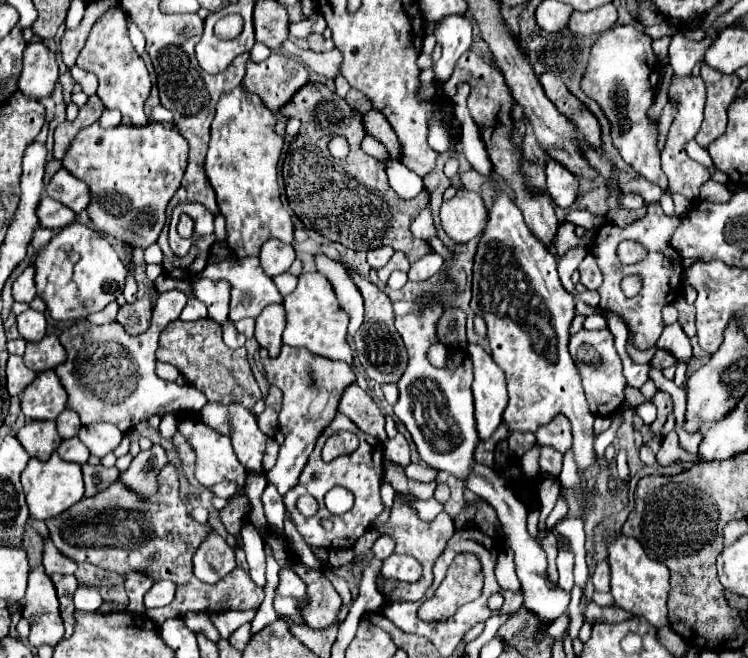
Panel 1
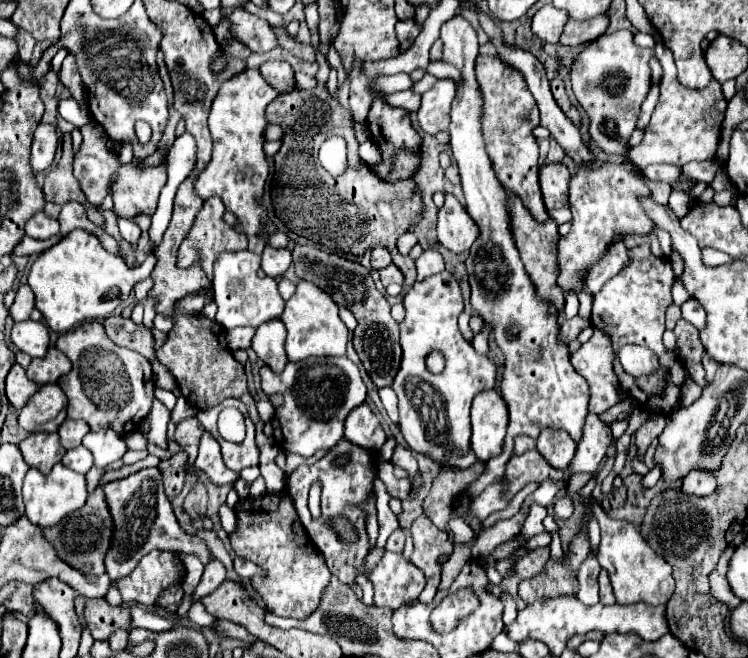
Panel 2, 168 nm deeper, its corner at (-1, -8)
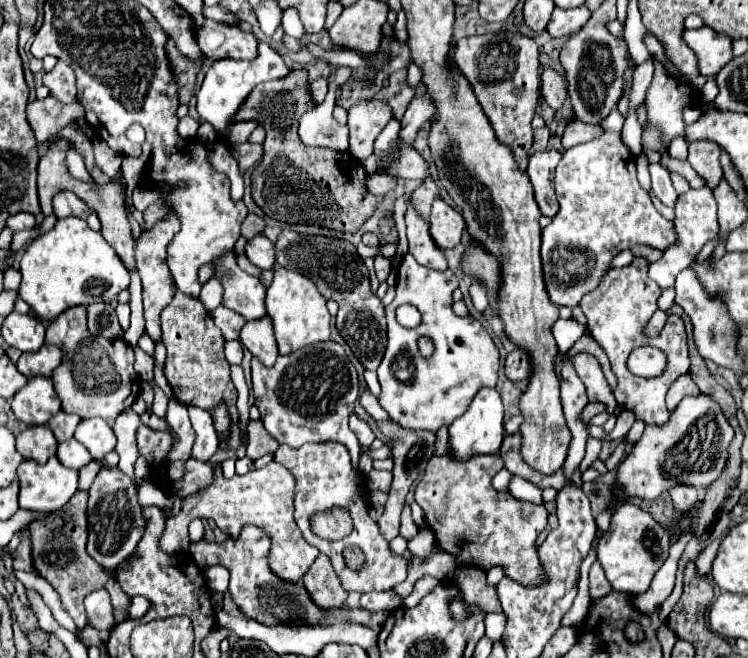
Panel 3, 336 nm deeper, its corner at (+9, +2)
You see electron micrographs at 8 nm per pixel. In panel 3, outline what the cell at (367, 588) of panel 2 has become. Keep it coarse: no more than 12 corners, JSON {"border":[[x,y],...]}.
{"border":[[394,590],[362,594],[368,610],[396,610],[404,602]]}

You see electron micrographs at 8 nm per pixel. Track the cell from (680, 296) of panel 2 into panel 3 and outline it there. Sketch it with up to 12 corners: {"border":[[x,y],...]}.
{"border":[[710,188],[676,200],[676,242],[650,264],[650,278],[674,288],[702,246],[718,236]]}

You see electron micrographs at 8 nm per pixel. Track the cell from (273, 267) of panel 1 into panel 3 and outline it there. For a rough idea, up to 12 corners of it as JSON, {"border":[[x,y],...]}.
{"border":[[266,236],[248,240],[246,256],[270,270],[276,248]]}

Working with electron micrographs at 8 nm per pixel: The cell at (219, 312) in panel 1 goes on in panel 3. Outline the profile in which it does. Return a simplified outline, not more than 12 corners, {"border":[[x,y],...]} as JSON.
{"border":[[86,308],[62,312],[46,342],[64,412],[102,418],[140,390],[124,340],[92,336]]}

